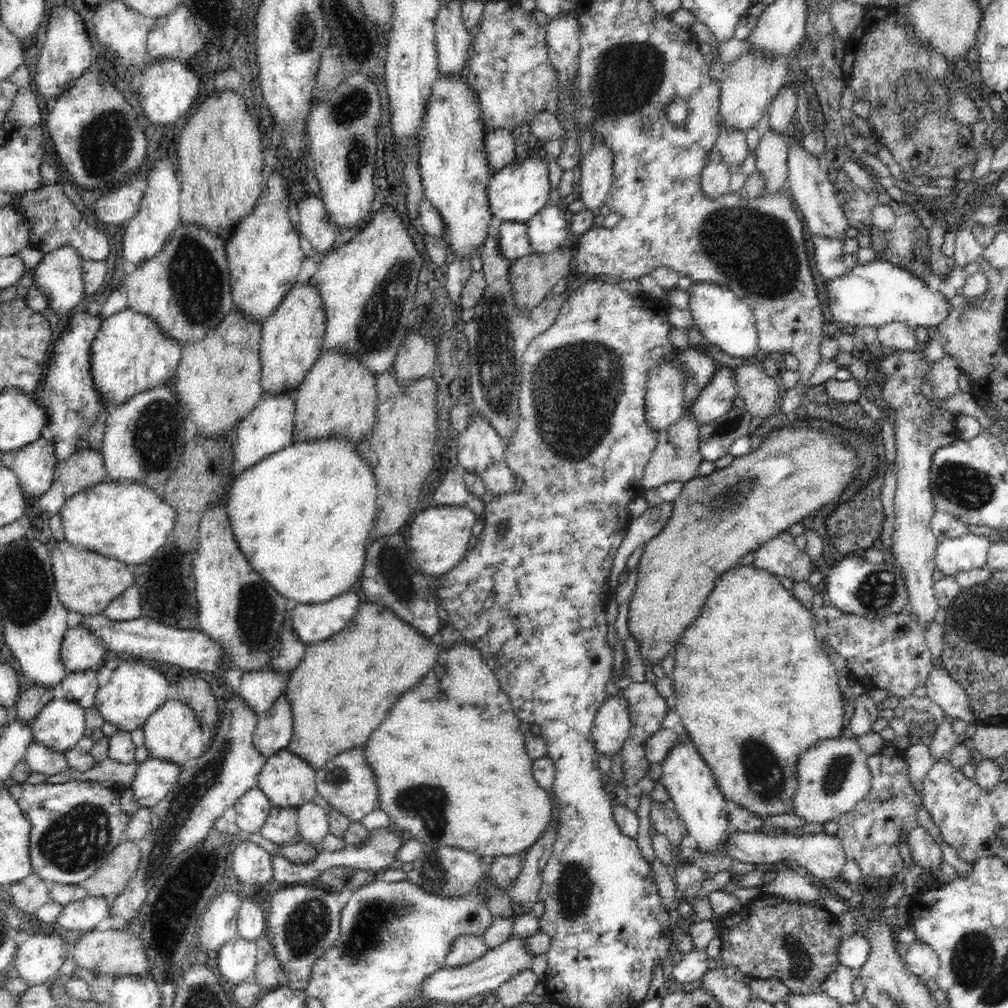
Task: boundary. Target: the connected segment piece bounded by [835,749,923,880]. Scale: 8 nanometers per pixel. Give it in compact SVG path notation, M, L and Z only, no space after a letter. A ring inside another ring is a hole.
M882 749L882 753L870 755L867 763L872 772L872 786L854 808L837 818L839 827L835 835L842 841L847 860L854 860L863 875L877 880L880 877L902 875L906 870L898 847L900 833L907 836L910 827L921 826L916 810L923 806L923 794L912 786L908 764L898 750L888 756Z

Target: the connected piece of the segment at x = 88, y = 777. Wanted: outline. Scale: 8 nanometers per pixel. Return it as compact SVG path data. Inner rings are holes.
M106 757L100 764L95 764L94 768L90 768L86 772L80 772L70 768L68 772L53 775L46 779L47 784L64 784L70 781L92 781L92 783L104 784L122 784L126 788L132 786L139 763L135 760L130 764L120 764L111 758Z

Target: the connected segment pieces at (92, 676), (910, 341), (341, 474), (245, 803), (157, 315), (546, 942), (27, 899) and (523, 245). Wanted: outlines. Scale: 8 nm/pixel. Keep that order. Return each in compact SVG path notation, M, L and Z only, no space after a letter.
M98 670L68 673L61 683L65 698L84 709L93 707L99 688L97 676Z
M891 322L877 328L877 340L888 351L918 351L922 345L917 340L915 329L903 322Z
M332 436L296 442L238 473L227 487L225 514L252 568L284 598L318 604L346 593L358 580L367 555L367 538L375 525L377 484L373 470L347 438Z
M256 786L240 797L233 807L236 810L236 824L241 833L250 835L260 832L268 818L272 803Z
M179 224L154 258L146 260L132 274L122 274L120 284L123 282L127 286L129 308L153 318L164 334L177 340L182 346L202 340L208 330L216 328L228 313L234 310L230 294L231 280L226 256L226 240L216 238L216 235L198 225Z
M538 930L528 938L510 937L496 948L488 949L484 956L465 965L439 968L436 972L424 977L419 992L420 1002L426 1003L434 1000L434 1002L450 1006L460 1005L463 1001L472 1001L477 1004L477 1001L482 999L486 993L495 993L496 989L504 982L508 982L514 974L530 969L534 957L544 954L550 948L550 944L552 944L552 937L548 933Z
M29 874L18 883L3 888L9 902L23 914L34 914L41 906L51 900L50 884L37 874Z
M512 220L495 225L496 232L498 232L500 254L510 264L533 253L527 228L528 224L512 222Z

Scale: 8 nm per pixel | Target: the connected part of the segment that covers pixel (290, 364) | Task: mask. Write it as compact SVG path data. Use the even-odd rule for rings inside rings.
M309 280L296 283L286 294L283 302L276 311L261 324L261 387L263 394L291 394L302 384L308 370L322 354L325 328L326 310L322 297L317 288Z

